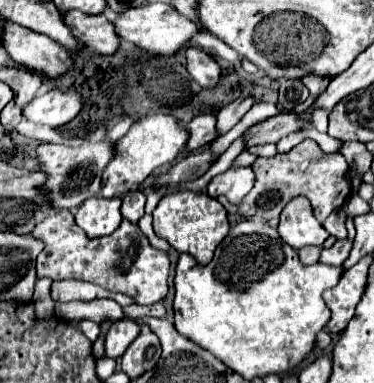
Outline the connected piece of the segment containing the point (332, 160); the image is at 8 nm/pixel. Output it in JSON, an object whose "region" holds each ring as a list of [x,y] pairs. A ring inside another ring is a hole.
{"region":[[[304,139],[300,145],[292,147],[288,153],[278,153],[270,159],[258,157],[252,169],[256,173],[256,183],[252,191],[246,195],[246,199],[236,207],[236,211],[242,215],[258,215],[266,221],[276,219],[282,207],[290,199],[302,195],[312,203],[314,217],[320,223],[324,223],[324,219],[332,211],[342,209],[342,205],[352,193],[350,181],[348,181],[348,165],[342,153],[324,153],[314,139]]]}

